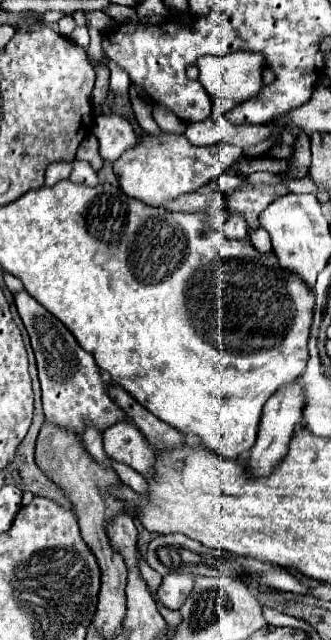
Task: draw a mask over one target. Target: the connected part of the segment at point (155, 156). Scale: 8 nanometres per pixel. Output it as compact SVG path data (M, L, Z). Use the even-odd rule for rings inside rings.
M165 133L165 137L161 139L147 137L139 141L137 149L129 149L125 157L117 159L113 171L119 177L119 185L127 197L143 201L149 207L165 207L167 201L173 201L185 193L195 193L201 187L205 187L209 181L215 181L241 157L243 157L241 147L233 147L233 145L195 147L189 145L185 137Z

